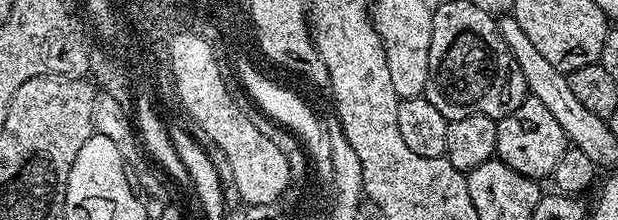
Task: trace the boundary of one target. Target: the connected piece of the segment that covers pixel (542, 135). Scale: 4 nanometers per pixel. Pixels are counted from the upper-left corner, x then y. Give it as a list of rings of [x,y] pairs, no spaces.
[[[526,97],[511,115],[497,120],[497,154],[496,158],[502,159],[515,173],[523,173],[527,177],[541,181],[552,176],[555,164],[559,157],[563,157],[567,140],[559,121],[551,117],[547,105],[543,101]]]

